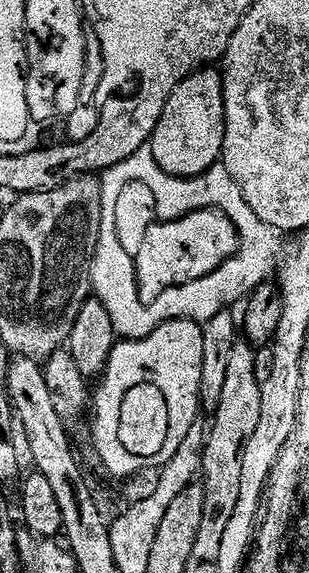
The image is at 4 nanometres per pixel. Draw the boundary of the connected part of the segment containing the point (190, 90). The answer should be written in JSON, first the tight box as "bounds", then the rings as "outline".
{"bounds":[149,66,225,178],"outline":[[[208,66],[186,76],[169,94],[161,122],[153,130],[149,147],[157,166],[165,174],[186,178],[200,176],[220,163],[225,142],[225,102],[223,77],[214,67]]]}

